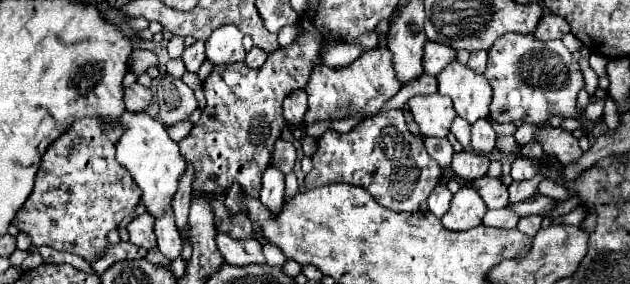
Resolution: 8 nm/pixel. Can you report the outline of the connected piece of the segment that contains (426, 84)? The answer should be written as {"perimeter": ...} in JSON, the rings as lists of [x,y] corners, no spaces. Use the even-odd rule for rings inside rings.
{"perimeter":[[[421,74],[419,78],[415,78],[413,82],[407,82],[399,90],[399,94],[391,100],[391,106],[393,108],[403,108],[411,96],[415,96],[415,94],[433,94],[433,92],[437,92],[437,80],[433,76]]]}

